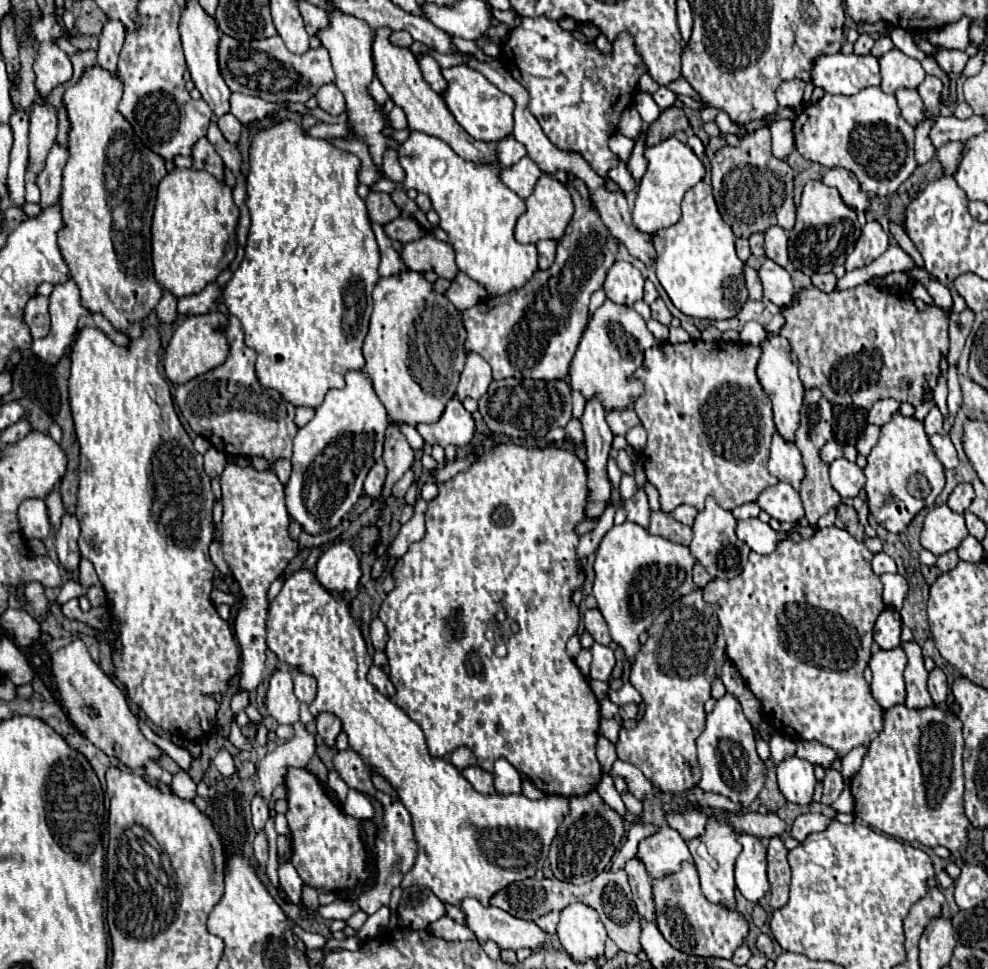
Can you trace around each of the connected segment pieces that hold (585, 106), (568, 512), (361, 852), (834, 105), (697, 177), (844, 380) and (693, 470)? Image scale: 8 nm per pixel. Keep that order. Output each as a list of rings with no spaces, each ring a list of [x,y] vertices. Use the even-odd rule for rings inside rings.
[[[523,17],[521,25],[517,25],[511,33],[509,39],[503,45],[503,57],[505,57],[505,67],[509,69],[511,63],[511,73],[521,85],[529,91],[529,109],[539,121],[543,133],[549,137],[549,141],[561,149],[561,151],[573,151],[585,157],[585,161],[591,165],[591,169],[605,179],[605,189],[617,189],[617,183],[609,179],[609,171],[617,167],[619,159],[617,155],[609,149],[609,137],[617,133],[617,125],[621,119],[621,113],[633,105],[633,97],[639,87],[641,75],[645,75],[645,63],[641,61],[641,55],[637,53],[635,41],[631,33],[619,33],[613,39],[613,49],[611,53],[601,53],[593,41],[583,43],[575,39],[569,31],[563,31],[557,21],[547,19],[547,17]]]
[[[501,443],[479,453],[477,461],[473,461],[467,471],[457,473],[447,483],[441,483],[439,495],[433,501],[429,501],[425,511],[427,533],[421,541],[413,543],[403,557],[397,559],[397,565],[393,569],[395,589],[385,597],[379,609],[379,619],[385,623],[389,633],[385,653],[389,657],[389,677],[397,689],[391,701],[399,705],[423,729],[429,753],[433,757],[447,757],[453,749],[465,745],[475,753],[477,765],[489,773],[493,771],[493,763],[505,757],[523,777],[531,779],[533,785],[537,785],[537,789],[541,789],[545,795],[585,795],[593,791],[601,781],[601,765],[595,757],[595,743],[601,717],[599,703],[589,683],[581,675],[579,667],[565,651],[565,643],[569,641],[569,637],[577,633],[579,627],[579,609],[573,603],[571,595],[577,589],[583,589],[585,571],[579,569],[577,561],[579,535],[575,527],[587,519],[587,495],[587,469],[575,453],[569,453],[559,447],[529,449],[513,443]]]
[[[289,769],[285,785],[289,789],[287,821],[293,839],[291,863],[301,879],[311,887],[323,887],[327,891],[353,887],[357,881],[365,881],[369,871],[365,863],[365,849],[359,837],[359,821],[347,817],[325,793],[317,777],[307,769]]]
[[[879,87],[863,89],[857,95],[845,97],[845,95],[831,95],[825,93],[825,97],[813,105],[803,107],[801,115],[793,121],[793,135],[795,135],[795,147],[797,151],[815,163],[821,163],[825,167],[843,167],[861,183],[861,189],[871,195],[891,195],[895,193],[901,183],[905,183],[913,171],[917,169],[915,161],[915,127],[909,125],[897,107],[895,95],[883,93]]]
[[[675,137],[661,141],[655,147],[645,149],[645,157],[649,161],[647,173],[643,175],[637,187],[637,201],[633,207],[633,223],[639,231],[655,233],[657,229],[665,229],[675,225],[681,219],[681,199],[683,195],[703,179],[705,167],[697,159],[697,155]]]
[[[871,283],[833,293],[823,293],[811,285],[797,291],[795,299],[795,305],[781,311],[785,325],[779,335],[789,341],[791,351],[797,357],[799,377],[805,389],[821,389],[831,405],[855,405],[861,409],[871,409],[875,401],[887,397],[919,405],[925,389],[935,389],[939,359],[947,355],[949,349],[949,319],[943,309],[929,305],[925,311],[917,311],[911,299],[901,299],[897,293],[877,289]]]
[[[701,339],[697,341],[689,341],[689,343],[681,343],[681,345],[671,345],[671,343],[663,343],[659,347],[653,347],[645,353],[645,359],[641,363],[641,367],[637,369],[637,373],[633,373],[635,379],[641,379],[645,385],[645,393],[641,397],[635,399],[633,409],[637,413],[637,417],[641,419],[645,431],[647,431],[647,445],[643,449],[641,461],[643,461],[643,469],[647,479],[657,487],[659,491],[659,501],[661,501],[661,509],[663,511],[673,511],[679,505],[691,505],[697,511],[703,509],[703,501],[707,495],[713,495],[715,501],[723,507],[723,509],[733,509],[737,505],[743,505],[747,501],[757,501],[759,493],[771,485],[777,485],[777,479],[771,477],[771,473],[767,471],[767,463],[769,463],[769,441],[773,439],[775,433],[775,423],[773,423],[773,409],[769,405],[769,397],[765,397],[765,391],[761,389],[761,383],[757,381],[757,361],[761,359],[761,347],[759,345],[745,345],[745,343],[725,343],[725,341],[717,341],[717,343],[705,343]]]

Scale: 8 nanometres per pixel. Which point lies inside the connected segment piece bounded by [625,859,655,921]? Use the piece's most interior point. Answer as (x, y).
(639, 880)

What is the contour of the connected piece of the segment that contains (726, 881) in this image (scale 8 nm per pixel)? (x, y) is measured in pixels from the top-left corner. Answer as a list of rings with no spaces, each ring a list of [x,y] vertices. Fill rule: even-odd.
[[[709,817],[705,833],[695,839],[685,841],[689,845],[689,851],[693,853],[693,859],[695,859],[697,871],[699,871],[699,879],[701,879],[701,889],[703,889],[705,897],[711,903],[723,903],[729,909],[735,907],[733,865],[741,853],[741,843],[737,841],[739,835],[741,833],[737,833],[737,829],[733,829],[733,825],[725,825],[725,821],[717,821],[717,817]]]

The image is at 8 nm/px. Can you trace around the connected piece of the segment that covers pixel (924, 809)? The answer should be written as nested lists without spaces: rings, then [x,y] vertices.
[[[895,705],[885,713],[885,729],[871,741],[859,773],[851,781],[855,813],[873,829],[909,843],[927,847],[943,845],[949,851],[967,845],[969,819],[963,813],[963,735],[961,721],[941,709],[907,709]]]

